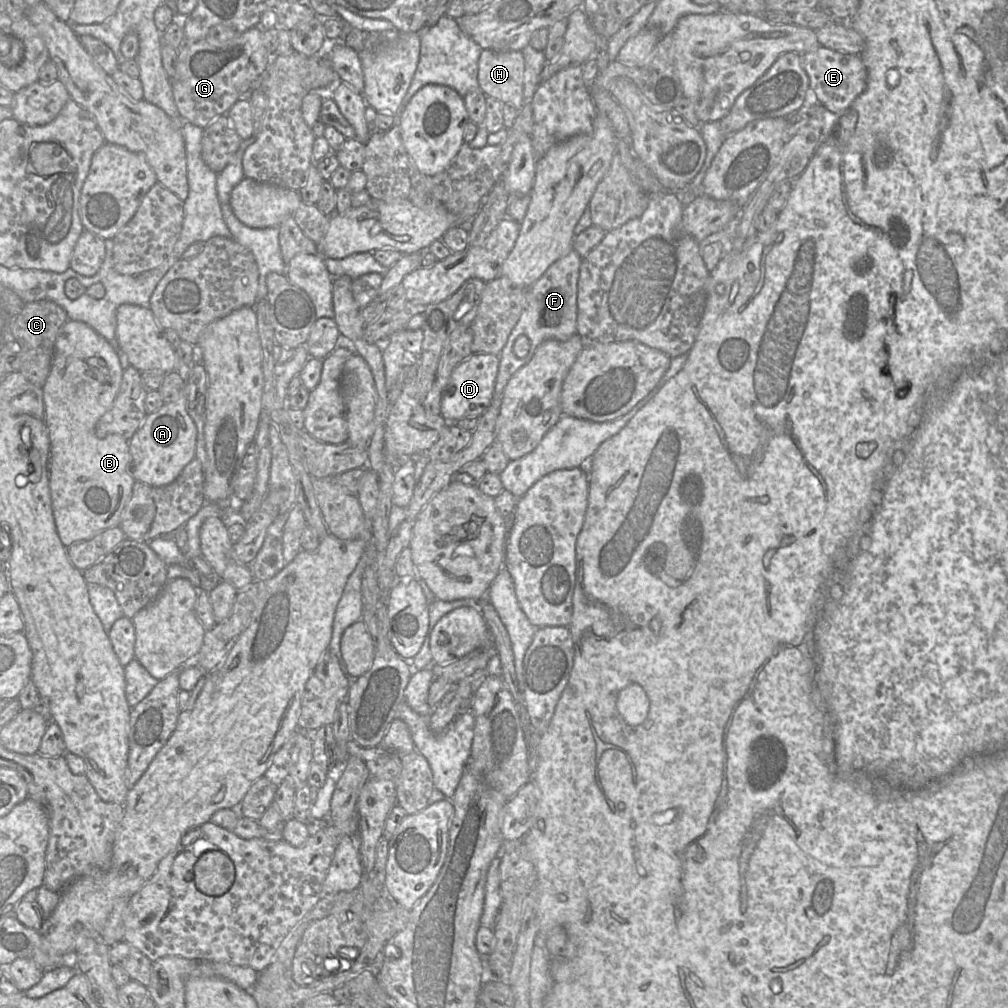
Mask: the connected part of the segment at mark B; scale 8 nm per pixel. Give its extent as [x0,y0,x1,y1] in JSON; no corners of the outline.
[42,320,136,547]

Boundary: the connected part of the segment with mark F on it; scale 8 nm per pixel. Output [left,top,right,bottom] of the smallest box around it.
[495,249,582,398]

